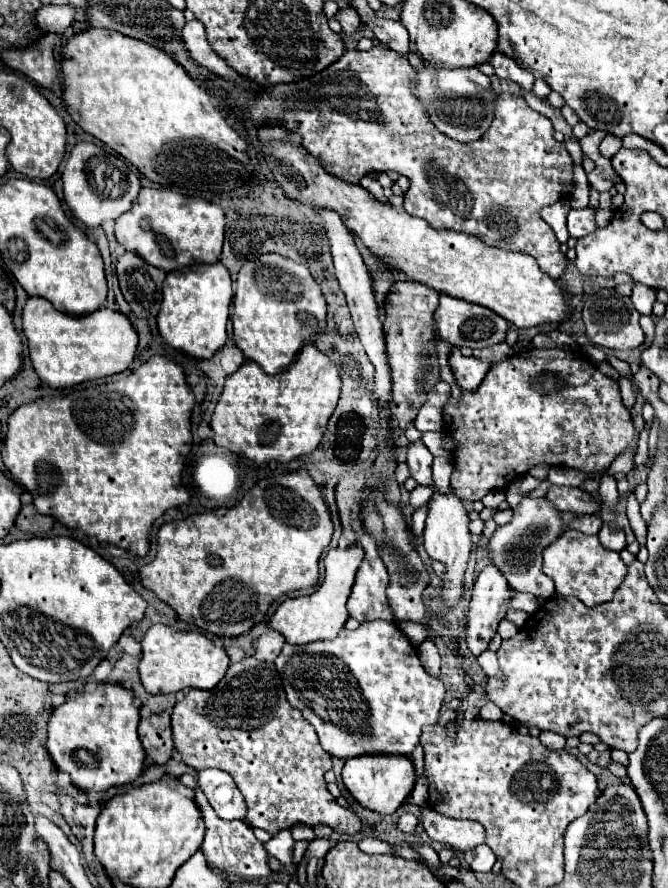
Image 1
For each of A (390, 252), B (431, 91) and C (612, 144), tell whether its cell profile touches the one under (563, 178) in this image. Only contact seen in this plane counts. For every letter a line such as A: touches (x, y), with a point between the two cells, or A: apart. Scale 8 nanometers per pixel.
A: touches (483, 241)
B: touches (439, 129)
C: apart

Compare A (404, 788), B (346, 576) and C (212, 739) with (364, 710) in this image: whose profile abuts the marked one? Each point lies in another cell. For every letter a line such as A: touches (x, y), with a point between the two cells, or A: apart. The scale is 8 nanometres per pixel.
A: touches (378, 755)
B: touches (314, 641)
C: touches (300, 712)

